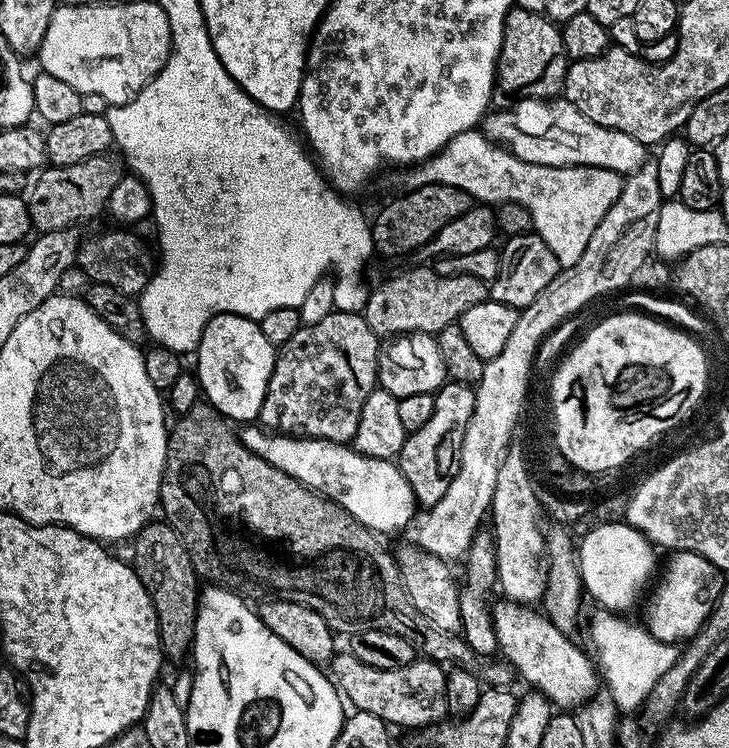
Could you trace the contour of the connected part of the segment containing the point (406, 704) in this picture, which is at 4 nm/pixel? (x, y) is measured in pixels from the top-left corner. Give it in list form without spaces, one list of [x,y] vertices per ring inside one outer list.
[[[340,650],[332,657],[330,676],[343,699],[355,711],[374,714],[389,726],[397,724],[400,728],[408,728],[407,730],[427,728],[429,724],[445,719],[448,711],[446,672],[434,660],[418,658],[413,664],[394,670],[382,670],[366,666],[366,662],[354,658],[351,651]]]

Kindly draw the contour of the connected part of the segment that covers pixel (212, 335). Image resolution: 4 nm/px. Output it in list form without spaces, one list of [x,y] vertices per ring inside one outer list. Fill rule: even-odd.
[[[220,312],[210,318],[194,353],[194,375],[200,381],[203,399],[229,421],[255,421],[266,398],[277,351],[277,345],[266,342],[266,334],[262,334],[259,323],[248,316]]]

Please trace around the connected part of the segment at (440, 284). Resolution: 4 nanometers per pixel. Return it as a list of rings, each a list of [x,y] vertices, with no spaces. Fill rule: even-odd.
[[[432,266],[408,268],[369,291],[362,315],[370,330],[374,330],[374,334],[381,338],[395,338],[409,332],[435,334],[446,325],[457,323],[460,315],[470,310],[470,306],[478,306],[489,296],[489,285],[470,274],[443,276]]]

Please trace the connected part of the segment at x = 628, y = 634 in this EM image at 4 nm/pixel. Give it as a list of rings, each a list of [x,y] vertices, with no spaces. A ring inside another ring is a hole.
[[[597,607],[592,616],[592,625],[588,628],[588,636],[592,639],[595,663],[599,675],[606,683],[606,691],[612,695],[617,709],[636,710],[654,690],[654,682],[674,666],[678,655],[677,645],[667,644],[654,639],[647,629],[639,623],[627,624],[627,619],[608,609]]]

